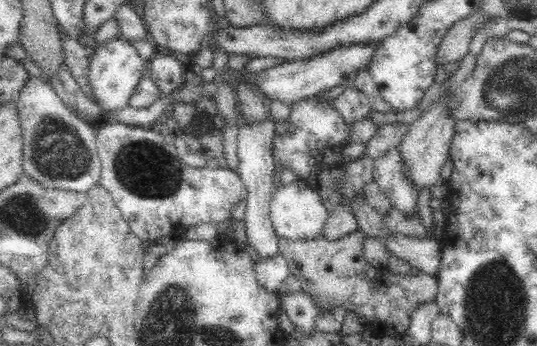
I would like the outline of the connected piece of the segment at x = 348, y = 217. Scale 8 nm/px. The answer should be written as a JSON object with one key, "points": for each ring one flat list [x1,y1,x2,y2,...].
{"points":[[358,189,354,196,348,202,341,202,333,211,328,215,324,223,323,235,330,241,341,239,349,233,353,233,359,228,357,216,353,213,353,203,363,203,365,201,365,190]]}

